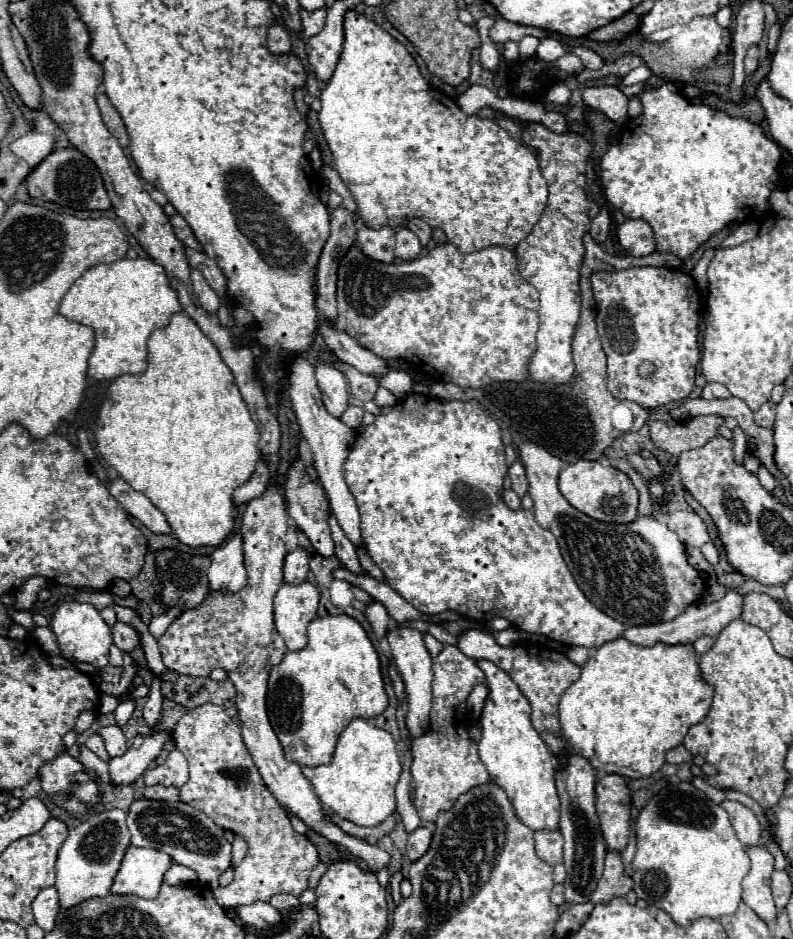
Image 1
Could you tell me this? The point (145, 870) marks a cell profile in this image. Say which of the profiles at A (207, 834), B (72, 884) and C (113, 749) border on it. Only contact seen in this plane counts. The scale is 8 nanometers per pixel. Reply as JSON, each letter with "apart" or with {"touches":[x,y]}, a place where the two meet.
{"A":{"touches":[155,848]},"B":{"touches":[118,869]},"C":"apart"}

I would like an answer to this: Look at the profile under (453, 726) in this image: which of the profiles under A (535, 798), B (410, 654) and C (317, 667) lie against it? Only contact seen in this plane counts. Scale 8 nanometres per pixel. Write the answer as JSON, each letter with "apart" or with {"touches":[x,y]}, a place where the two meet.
{"A":{"touches":[481,760]},"B":{"touches":[430,703]},"C":"apart"}

